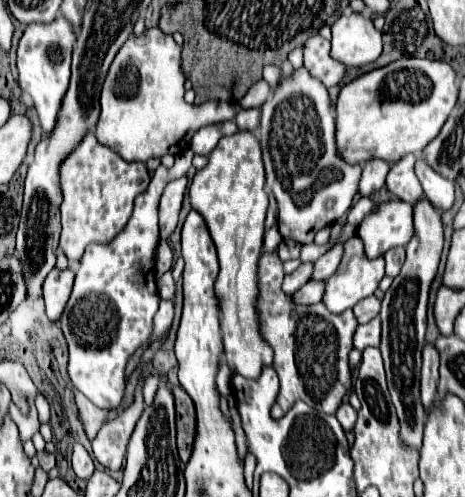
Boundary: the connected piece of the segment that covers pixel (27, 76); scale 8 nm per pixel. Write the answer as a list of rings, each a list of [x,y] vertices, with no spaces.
[[[58,16],[50,24],[30,24],[24,30],[18,46],[18,82],[22,92],[30,94],[34,108],[38,108],[40,126],[44,136],[48,136],[58,120],[64,94],[70,84],[70,54],[76,36],[64,16]]]

